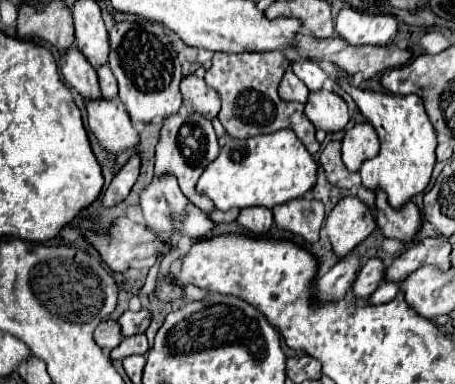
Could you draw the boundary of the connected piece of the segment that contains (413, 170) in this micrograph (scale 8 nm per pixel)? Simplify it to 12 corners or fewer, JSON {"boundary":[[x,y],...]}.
{"boundary":[[337,84],[381,140],[363,186],[401,208],[427,188],[437,134],[417,94]]}

